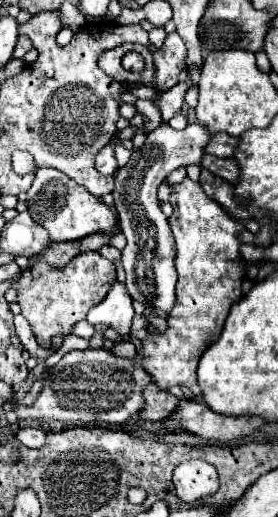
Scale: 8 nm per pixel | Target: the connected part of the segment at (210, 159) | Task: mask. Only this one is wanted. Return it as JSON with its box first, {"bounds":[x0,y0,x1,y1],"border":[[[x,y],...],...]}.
{"bounds":[200,155,240,183],"border":[[[204,155],[200,167],[206,167],[214,175],[224,177],[230,183],[240,181],[240,169],[238,169],[238,163],[234,159],[220,159],[220,157],[214,157],[214,155]]]}

